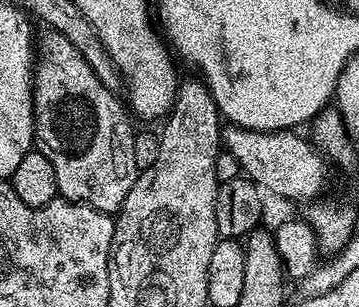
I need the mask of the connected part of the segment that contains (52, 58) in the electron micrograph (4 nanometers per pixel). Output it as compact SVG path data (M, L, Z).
M54 31L38 34L33 95L34 148L53 163L62 200L78 201L112 215L118 214L125 195L133 191L137 176L133 159L136 130L131 129L132 118L124 102L115 97L118 97L116 90L105 87L105 83L93 75L93 67L85 63L81 51L77 51L65 35Z

